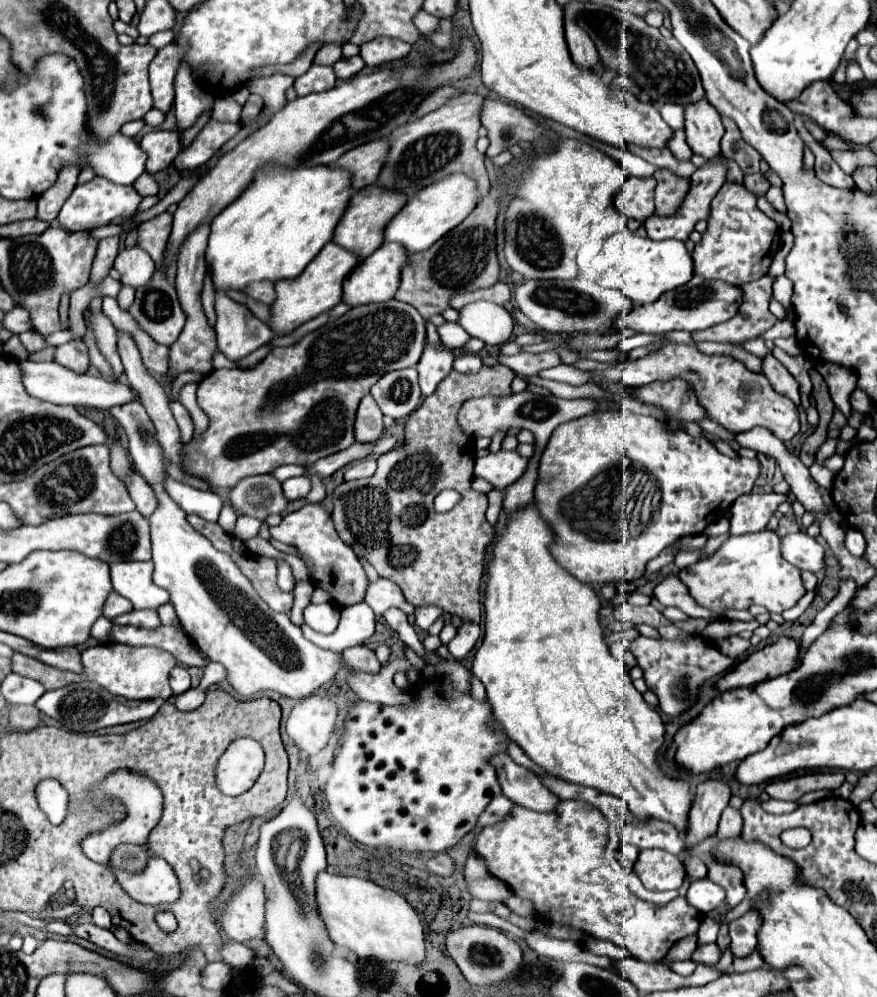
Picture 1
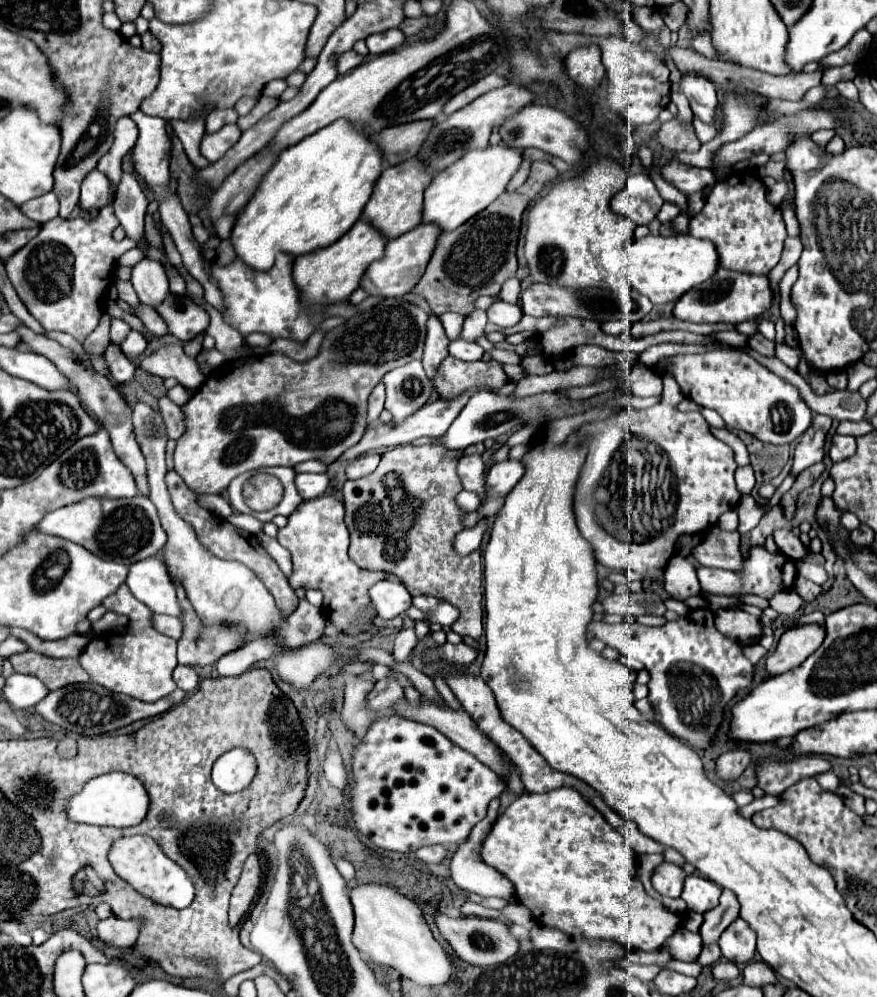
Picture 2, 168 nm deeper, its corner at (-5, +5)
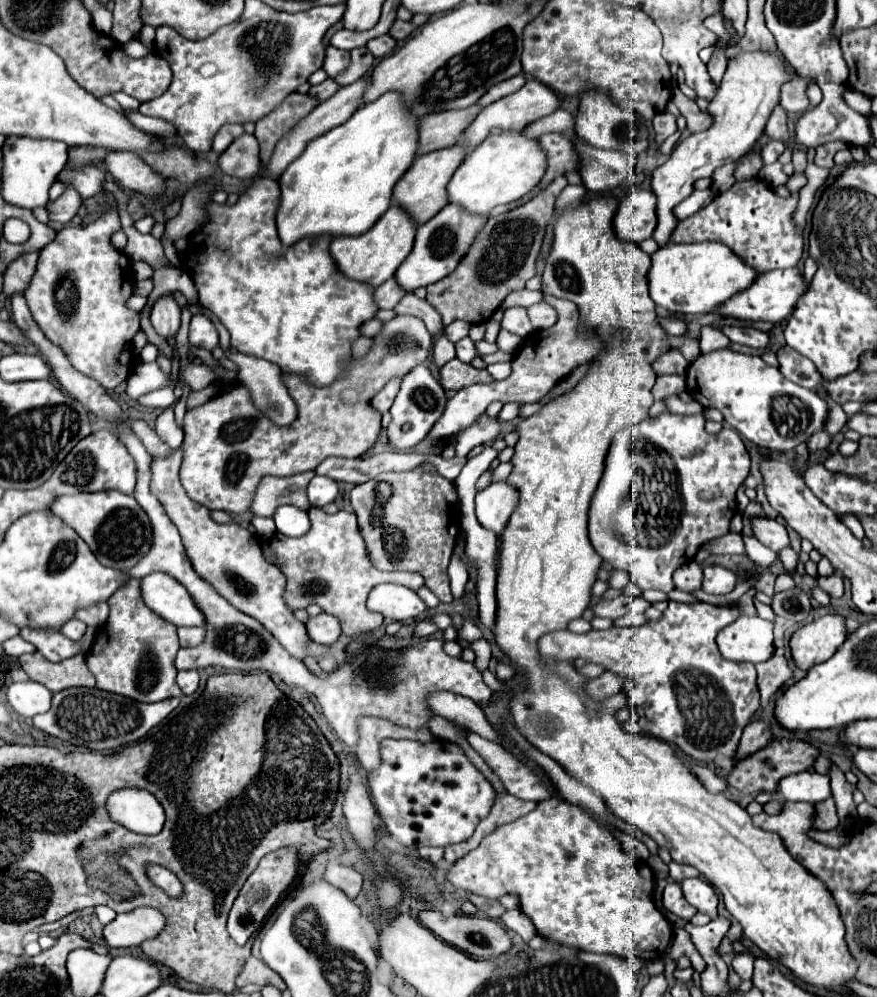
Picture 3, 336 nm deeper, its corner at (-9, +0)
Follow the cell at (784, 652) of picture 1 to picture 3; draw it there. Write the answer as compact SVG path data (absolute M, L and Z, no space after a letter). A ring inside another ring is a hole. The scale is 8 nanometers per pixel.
M824 615L806 627L798 629L790 639L790 649L796 665L804 671L816 663L828 661L842 641L846 641L846 625L840 615Z

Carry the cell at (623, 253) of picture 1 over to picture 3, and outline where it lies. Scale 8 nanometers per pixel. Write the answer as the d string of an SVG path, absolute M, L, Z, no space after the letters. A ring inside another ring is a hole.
M668 243L652 255L652 269L648 273L650 297L658 307L676 311L678 315L706 315L718 309L726 299L746 291L758 271L742 261L730 247L722 243Z

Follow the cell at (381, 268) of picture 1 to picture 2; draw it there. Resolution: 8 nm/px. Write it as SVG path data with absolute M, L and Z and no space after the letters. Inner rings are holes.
M422 224L410 232L394 238L394 240L388 240L388 244L384 248L384 258L374 260L374 264L370 264L370 268L366 268L360 288L368 296L382 296L382 298L408 294L418 284L418 280L420 280L430 256L432 256L432 250L436 246L438 236L440 236L440 232L434 224Z

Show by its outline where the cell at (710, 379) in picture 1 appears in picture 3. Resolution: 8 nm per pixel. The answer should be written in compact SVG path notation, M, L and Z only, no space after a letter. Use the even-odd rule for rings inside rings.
M720 349L720 351L704 353L704 355L696 357L688 365L686 391L702 407L718 409L724 415L724 421L730 427L734 427L742 437L746 437L748 441L752 441L760 447L772 449L772 451L788 451L800 443L806 443L818 429L822 429L826 425L826 417L828 417L826 401L820 399L814 391L808 391L806 387L786 381L786 377L782 377L782 373L776 367L764 363L762 357L744 355L744 353L738 353L732 349Z

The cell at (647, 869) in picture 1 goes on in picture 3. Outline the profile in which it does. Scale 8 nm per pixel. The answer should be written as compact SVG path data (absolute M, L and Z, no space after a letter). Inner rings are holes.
M676 883L666 885L666 889L664 889L664 907L670 913L674 913L674 915L678 915L686 921L690 921L696 915L696 909L686 903L686 899L682 897L682 889Z

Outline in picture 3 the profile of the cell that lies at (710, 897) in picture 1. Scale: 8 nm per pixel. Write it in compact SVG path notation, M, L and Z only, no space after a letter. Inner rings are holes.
M688 877L688 879L682 879L680 885L682 885L684 899L690 905L694 905L702 913L708 913L712 919L716 917L718 895L716 895L714 887L706 879L702 879L702 877Z

